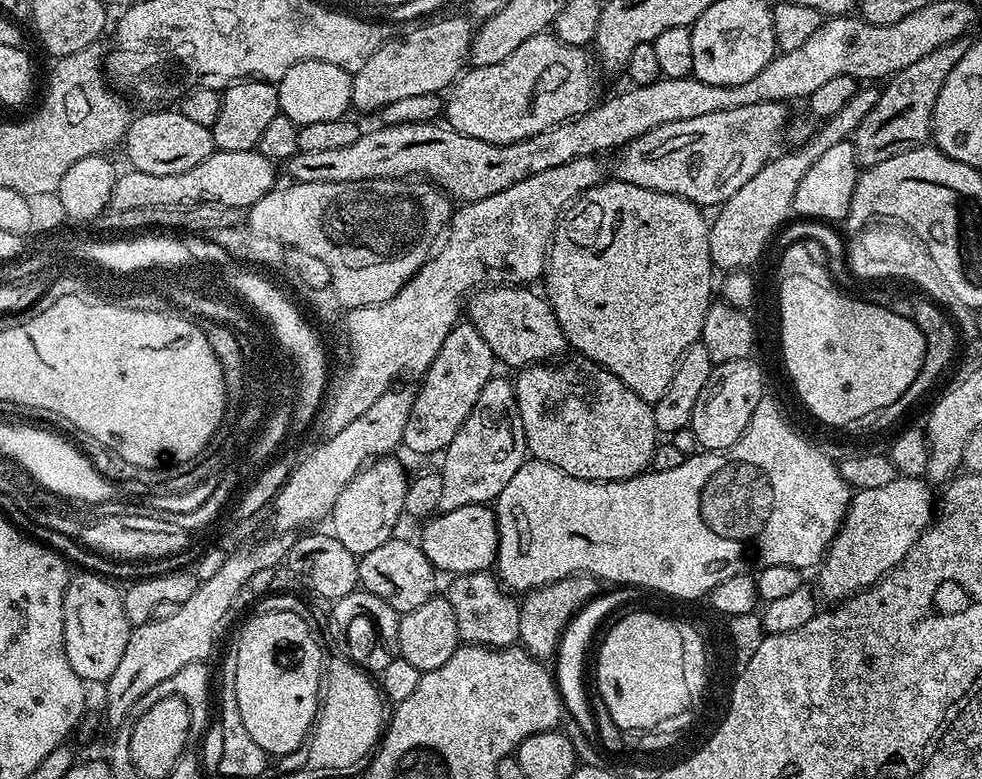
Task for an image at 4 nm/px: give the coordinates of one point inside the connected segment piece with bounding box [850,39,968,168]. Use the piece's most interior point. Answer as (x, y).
(901, 120)

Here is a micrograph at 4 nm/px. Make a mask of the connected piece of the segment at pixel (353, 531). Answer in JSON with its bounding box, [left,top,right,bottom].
[328,457,409,558]

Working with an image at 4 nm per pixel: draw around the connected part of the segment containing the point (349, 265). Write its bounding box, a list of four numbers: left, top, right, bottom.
[246,178,454,308]

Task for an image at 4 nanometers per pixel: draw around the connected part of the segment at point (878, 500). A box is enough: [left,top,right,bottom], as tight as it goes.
[819,475,934,602]

